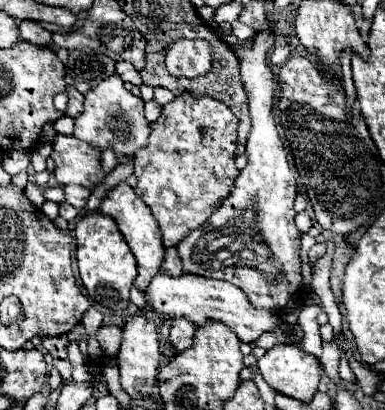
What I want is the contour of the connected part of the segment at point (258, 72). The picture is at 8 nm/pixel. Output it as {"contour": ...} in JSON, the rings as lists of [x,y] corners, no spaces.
{"contour":[[[274,26],[260,30],[252,36],[252,46],[246,50],[246,46],[236,46],[236,56],[240,60],[240,76],[244,82],[244,90],[248,96],[248,112],[252,130],[246,140],[246,168],[238,174],[232,194],[220,202],[220,208],[210,216],[210,220],[190,232],[180,244],[178,252],[184,264],[184,270],[190,274],[198,274],[204,278],[218,278],[236,284],[242,288],[248,296],[248,300],[258,308],[268,308],[274,312],[284,312],[290,298],[304,292],[302,274],[300,274],[300,232],[294,224],[294,198],[296,198],[296,178],[294,172],[288,166],[286,150],[282,144],[282,138],[278,134],[278,126],[274,122],[274,88],[276,88],[276,76],[272,74],[268,52],[274,44]]]}

